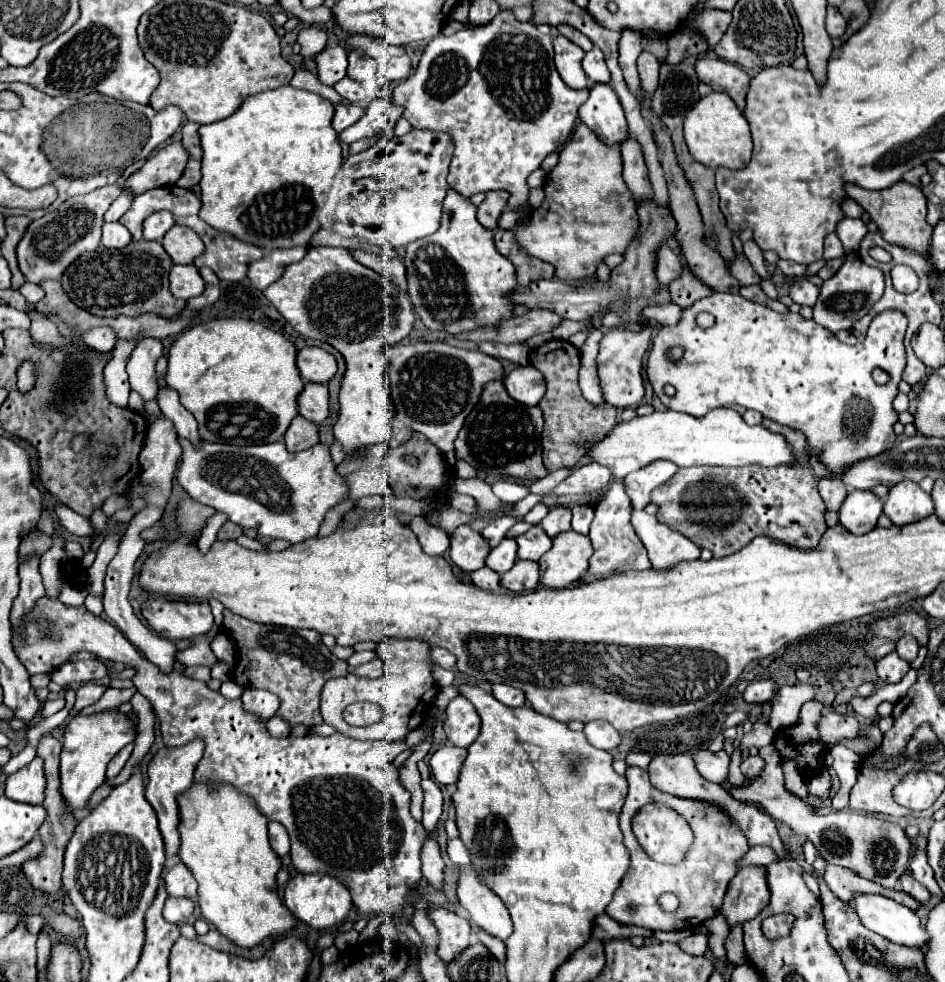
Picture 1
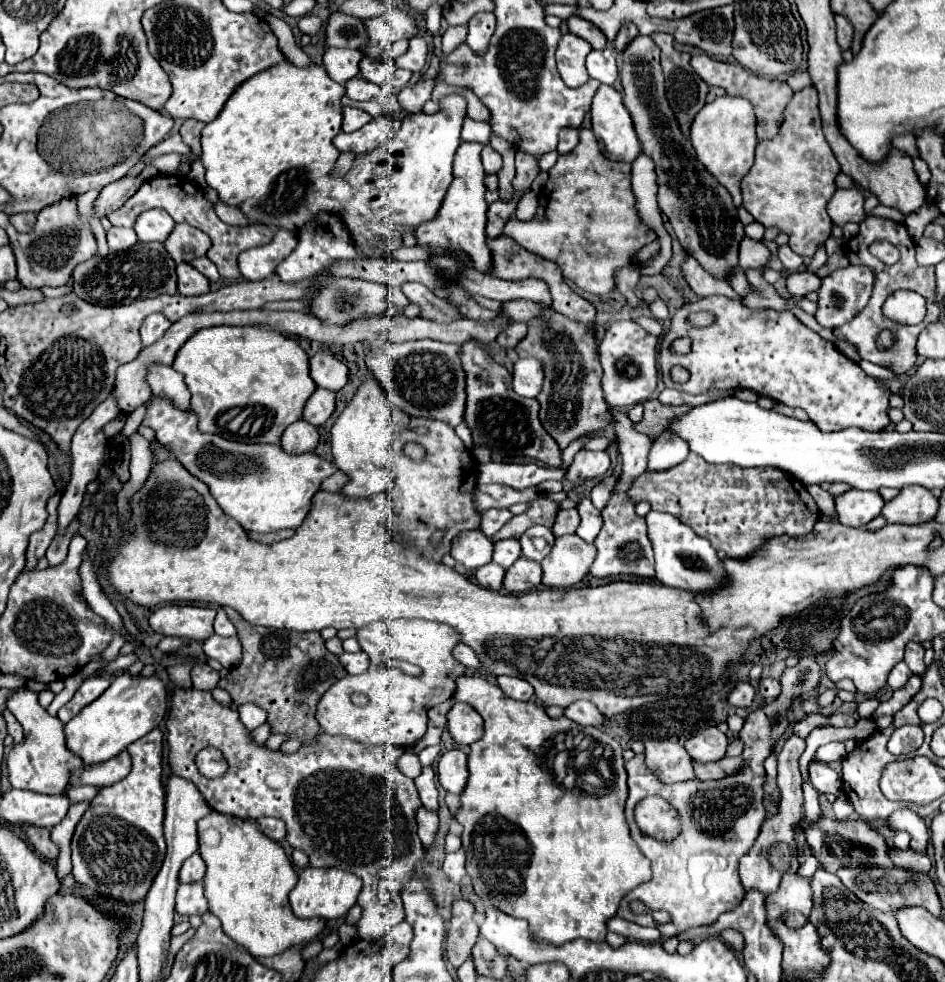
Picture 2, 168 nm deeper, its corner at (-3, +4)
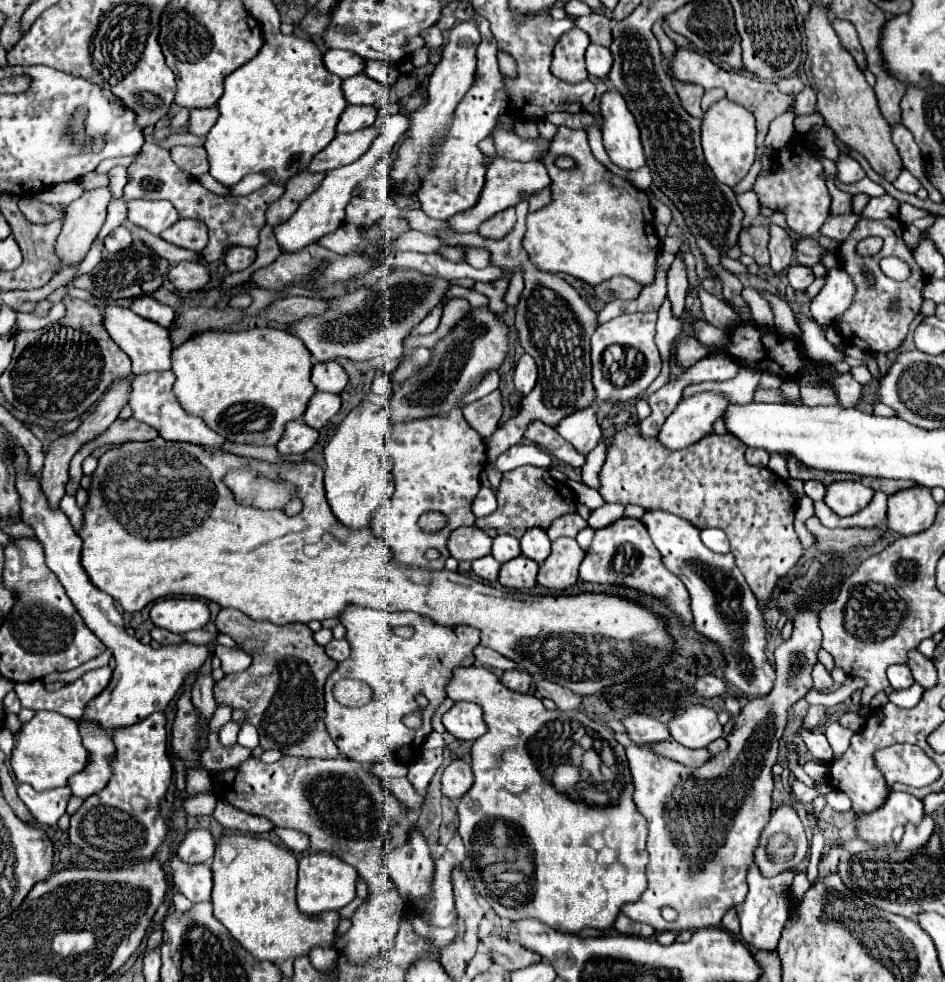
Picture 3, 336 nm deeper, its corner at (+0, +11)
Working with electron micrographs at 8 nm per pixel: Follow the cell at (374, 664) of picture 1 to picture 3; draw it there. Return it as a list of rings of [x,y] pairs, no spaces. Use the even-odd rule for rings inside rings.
[[[333,639],[331,643],[325,645],[325,651],[327,651],[327,653],[331,655],[331,659],[335,659],[337,663],[341,663],[341,661],[345,661],[345,659],[351,657],[351,647],[349,647],[349,641],[347,641],[347,639],[341,639],[341,641]]]

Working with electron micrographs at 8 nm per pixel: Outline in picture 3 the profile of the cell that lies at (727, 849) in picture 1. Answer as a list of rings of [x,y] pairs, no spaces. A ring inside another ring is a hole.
[[[801,611],[801,613],[797,613],[791,639],[789,639],[789,641],[783,641],[783,643],[775,649],[775,671],[777,671],[777,679],[775,679],[773,691],[771,691],[769,695],[765,695],[765,697],[755,697],[755,699],[751,699],[751,701],[747,701],[747,703],[743,705],[741,715],[735,719],[735,725],[733,725],[731,733],[727,735],[729,749],[723,751],[723,753],[719,753],[719,755],[715,755],[715,757],[711,757],[709,763],[705,763],[703,767],[699,767],[699,769],[689,769],[689,767],[685,767],[685,765],[677,763],[677,761],[669,761],[669,759],[665,759],[665,757],[661,757],[661,755],[655,755],[651,749],[647,751],[645,747],[637,747],[637,745],[629,745],[629,747],[627,747],[627,761],[629,761],[631,775],[633,775],[633,785],[635,785],[633,801],[635,801],[635,805],[637,805],[637,811],[647,819],[647,831],[649,831],[649,833],[647,833],[647,851],[649,851],[647,879],[649,879],[649,887],[647,887],[647,891],[641,895],[639,901],[627,903],[627,905],[621,907],[621,911],[623,911],[629,919],[639,921],[639,923],[647,923],[647,925],[651,925],[657,933],[663,933],[663,931],[673,931],[673,933],[679,933],[679,931],[697,931],[697,929],[701,929],[701,927],[715,927],[715,925],[719,925],[721,919],[723,919],[723,915],[725,915],[731,907],[739,905],[739,903],[745,899],[745,895],[747,895],[747,881],[745,881],[745,875],[747,875],[749,865],[753,863],[753,849],[757,847],[759,833],[761,833],[761,829],[765,827],[765,823],[769,821],[769,809],[771,809],[769,799],[771,799],[771,791],[773,791],[771,767],[773,767],[773,763],[777,761],[779,739],[781,739],[781,735],[783,735],[783,731],[785,731],[785,725],[787,725],[787,711],[789,711],[799,699],[803,699],[803,697],[807,695],[807,691],[813,687],[813,677],[811,677],[811,673],[813,673],[813,667],[815,667],[817,661],[819,661],[819,659],[817,659],[819,649],[821,649],[819,617],[817,617],[813,611]],[[687,849],[695,849],[695,859],[689,855]],[[665,905],[677,909],[679,917],[677,917],[675,923],[667,923],[667,921],[661,917],[661,907],[665,907]]]

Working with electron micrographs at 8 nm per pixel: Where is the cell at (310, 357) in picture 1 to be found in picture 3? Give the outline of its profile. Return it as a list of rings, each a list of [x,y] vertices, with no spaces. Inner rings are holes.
[[[337,361],[315,363],[311,369],[311,381],[317,387],[317,391],[341,393],[347,385],[347,373]]]

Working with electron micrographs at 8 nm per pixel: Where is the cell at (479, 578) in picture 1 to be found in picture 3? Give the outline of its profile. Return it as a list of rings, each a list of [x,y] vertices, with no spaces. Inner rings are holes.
[[[491,555],[473,561],[473,571],[475,571],[475,575],[479,575],[483,581],[489,581],[489,583],[495,583],[495,581],[497,581],[499,569],[501,569],[501,563],[497,563]]]

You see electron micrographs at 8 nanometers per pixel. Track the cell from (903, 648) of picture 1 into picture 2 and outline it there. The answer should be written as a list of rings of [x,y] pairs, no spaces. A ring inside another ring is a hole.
[[[910,642],[906,646],[906,656],[904,656],[904,662],[908,664],[908,668],[912,670],[912,674],[916,676],[924,676],[926,674],[926,664],[924,664],[924,648],[922,644],[916,644],[916,642]]]

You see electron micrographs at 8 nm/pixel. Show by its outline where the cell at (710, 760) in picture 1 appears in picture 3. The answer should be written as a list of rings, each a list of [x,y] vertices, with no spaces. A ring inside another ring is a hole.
[[[689,705],[681,715],[675,715],[675,719],[669,723],[669,731],[677,743],[689,749],[707,747],[711,741],[723,735],[715,709],[705,705]]]

